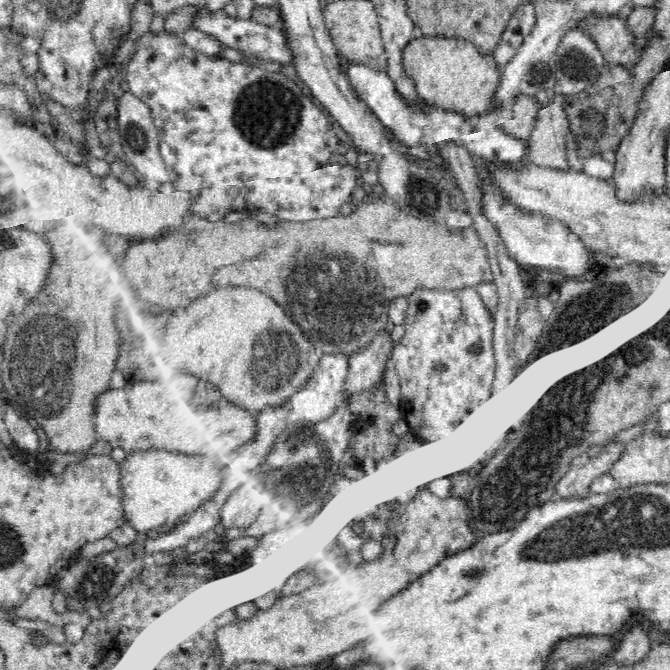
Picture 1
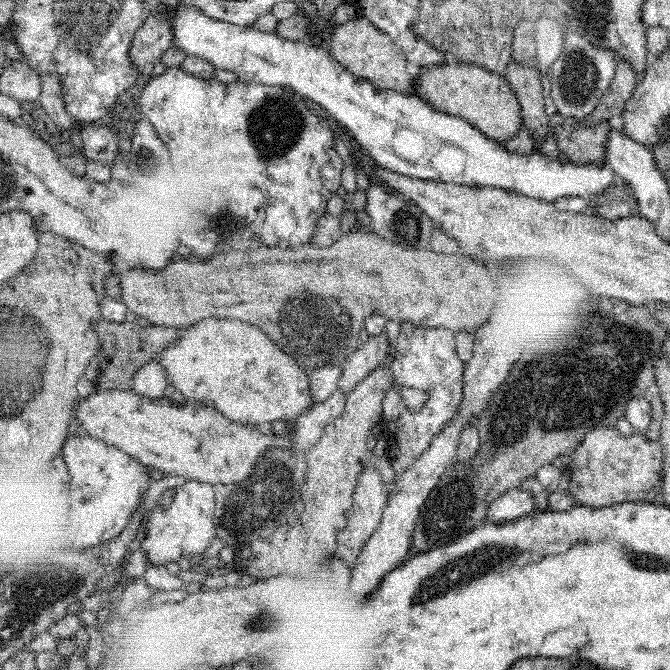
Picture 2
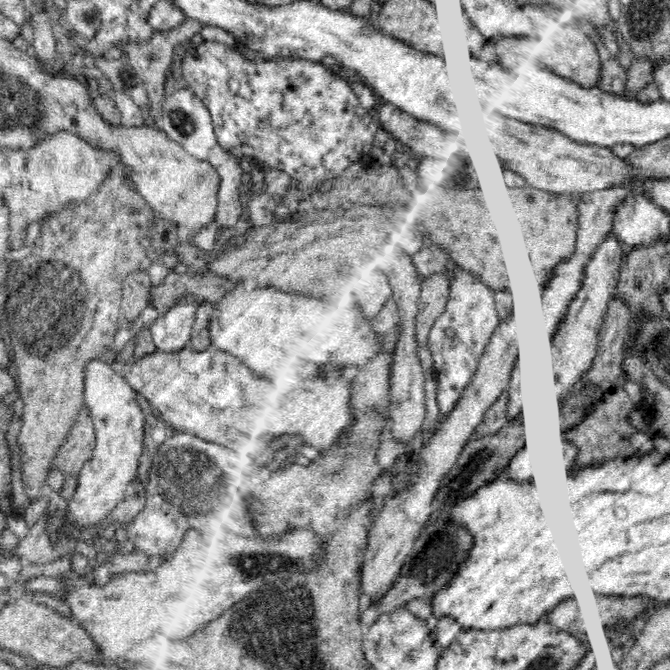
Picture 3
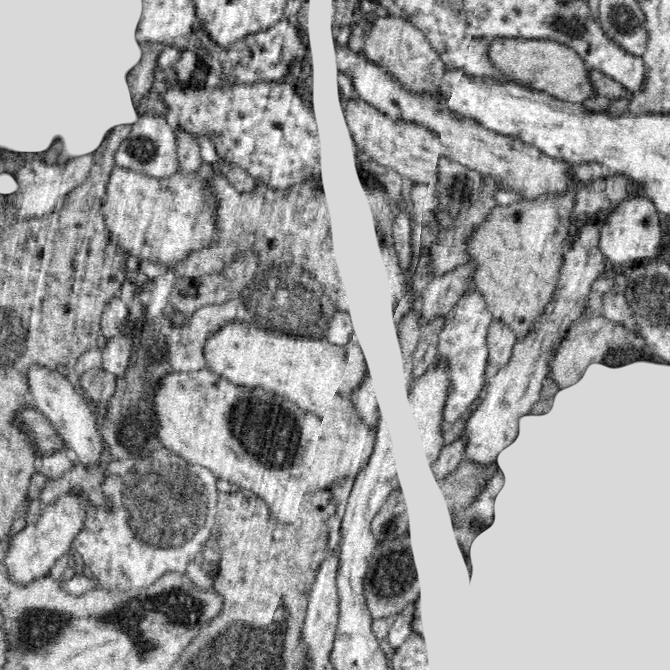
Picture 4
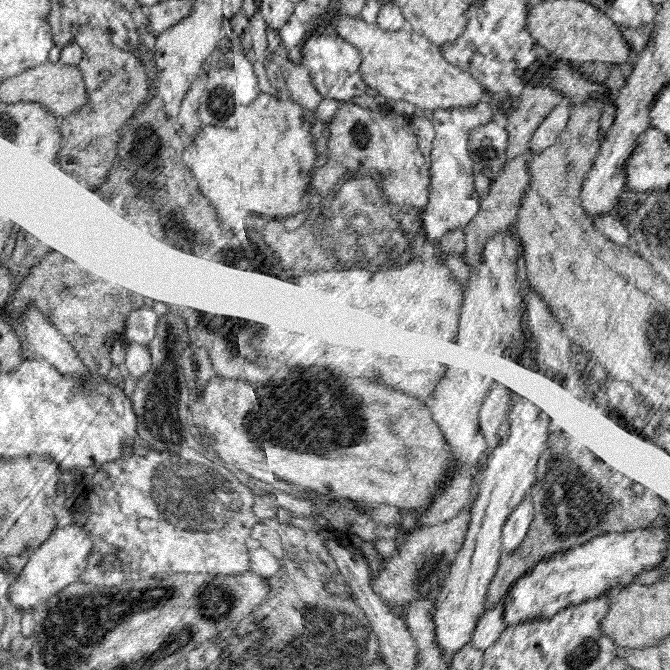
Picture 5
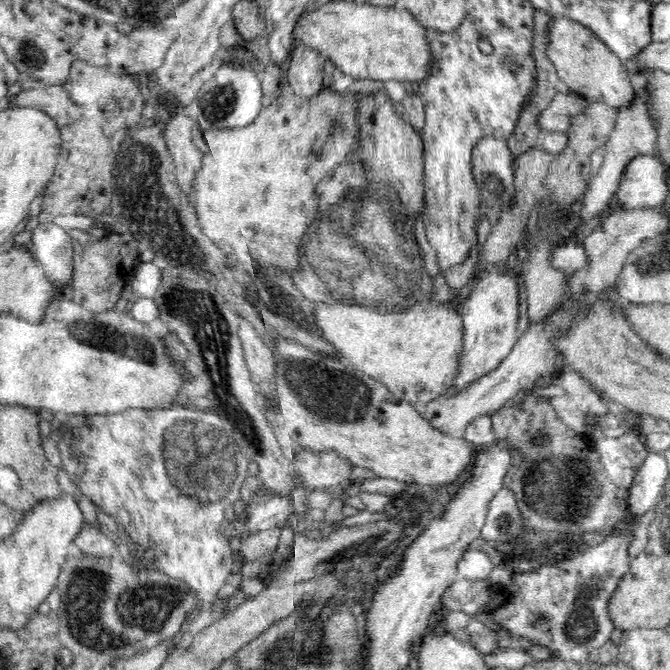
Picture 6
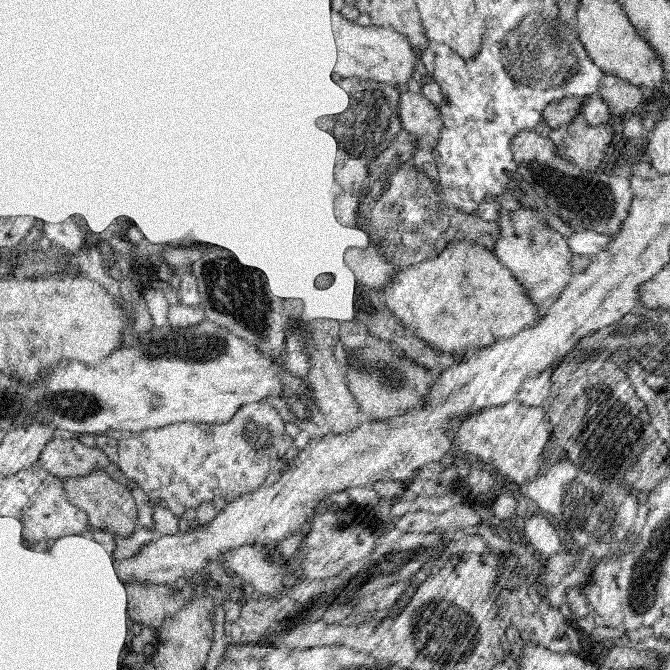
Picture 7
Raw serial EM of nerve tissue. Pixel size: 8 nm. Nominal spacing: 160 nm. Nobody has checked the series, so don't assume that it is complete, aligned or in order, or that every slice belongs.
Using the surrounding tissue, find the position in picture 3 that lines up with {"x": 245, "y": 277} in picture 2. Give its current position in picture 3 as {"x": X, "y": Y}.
{"x": 276, "y": 235}

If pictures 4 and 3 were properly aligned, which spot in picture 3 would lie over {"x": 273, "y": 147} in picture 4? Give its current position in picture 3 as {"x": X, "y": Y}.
{"x": 307, "y": 127}

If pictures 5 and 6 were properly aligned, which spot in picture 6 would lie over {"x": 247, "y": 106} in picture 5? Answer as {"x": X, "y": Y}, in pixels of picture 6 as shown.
{"x": 245, "y": 121}

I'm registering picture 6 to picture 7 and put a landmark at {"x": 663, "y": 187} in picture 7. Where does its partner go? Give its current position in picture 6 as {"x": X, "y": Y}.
{"x": 622, "y": 206}

